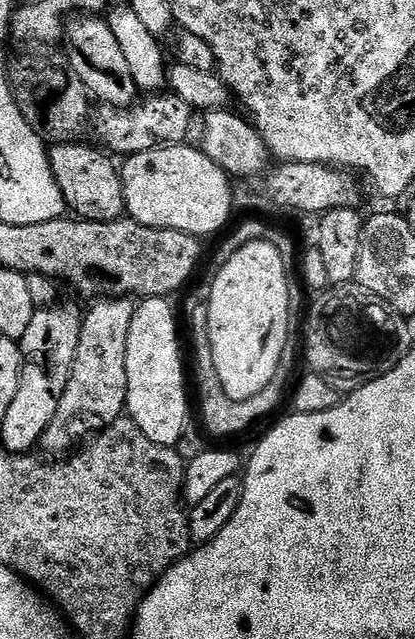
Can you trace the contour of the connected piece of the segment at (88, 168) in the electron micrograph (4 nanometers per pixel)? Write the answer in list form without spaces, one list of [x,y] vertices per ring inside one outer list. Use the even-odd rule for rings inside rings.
[[[57,143],[49,149],[49,162],[51,171],[55,175],[55,181],[59,183],[59,189],[63,191],[63,199],[70,210],[73,209],[82,221],[119,221],[126,216],[125,192],[121,182],[121,170],[115,164],[114,158],[108,152],[100,148],[92,149],[89,145],[77,145],[81,143]]]

